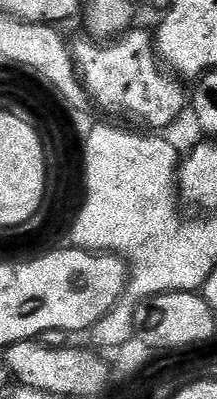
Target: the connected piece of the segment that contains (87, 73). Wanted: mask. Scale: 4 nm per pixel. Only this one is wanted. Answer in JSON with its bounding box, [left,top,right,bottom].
[69,27,189,131]

